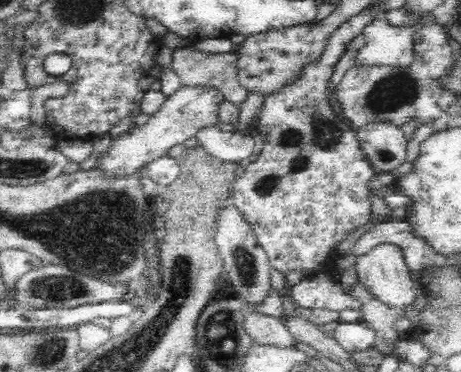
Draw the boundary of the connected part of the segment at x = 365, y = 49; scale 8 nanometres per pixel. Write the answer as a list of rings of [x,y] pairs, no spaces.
[[[385,16],[370,21],[362,30],[366,44],[356,53],[360,66],[406,67],[412,62],[412,34],[421,27],[390,26]]]

